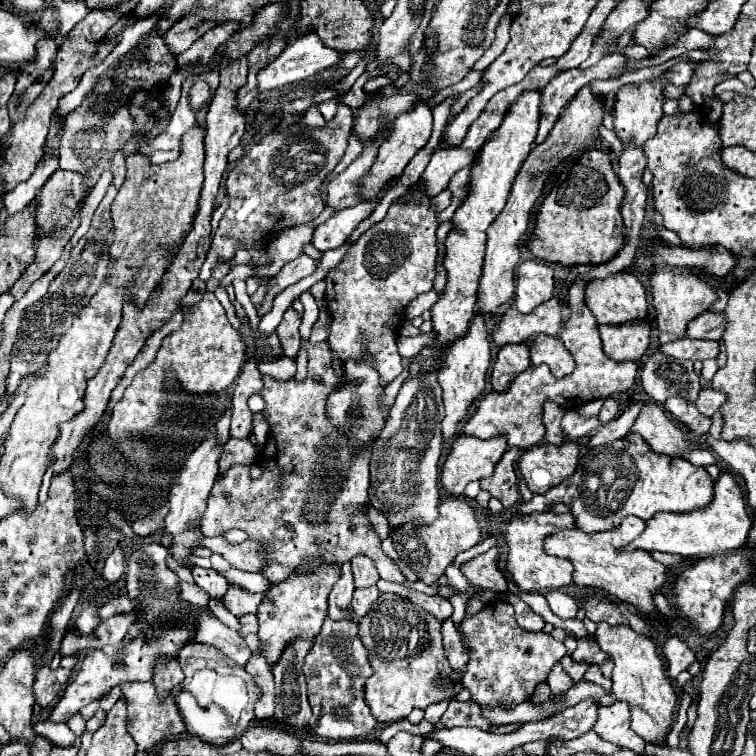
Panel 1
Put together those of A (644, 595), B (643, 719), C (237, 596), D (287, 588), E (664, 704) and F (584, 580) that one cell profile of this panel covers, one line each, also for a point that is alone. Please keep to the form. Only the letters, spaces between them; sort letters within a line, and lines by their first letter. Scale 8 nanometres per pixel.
A F
B E
C
D

